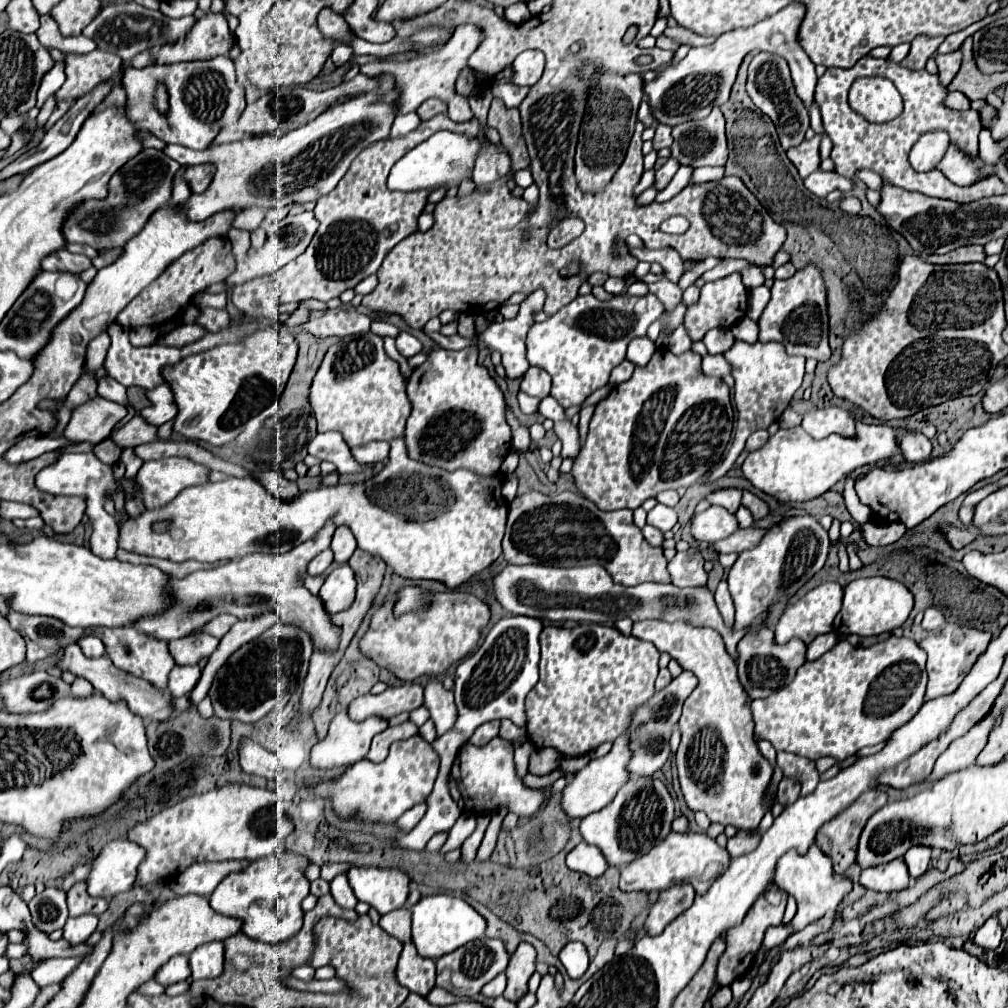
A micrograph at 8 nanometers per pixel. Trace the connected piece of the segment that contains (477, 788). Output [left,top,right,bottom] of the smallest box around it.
[451,737,545,817]

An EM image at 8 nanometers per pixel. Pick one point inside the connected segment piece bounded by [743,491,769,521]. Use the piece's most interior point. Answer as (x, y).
(758, 509)

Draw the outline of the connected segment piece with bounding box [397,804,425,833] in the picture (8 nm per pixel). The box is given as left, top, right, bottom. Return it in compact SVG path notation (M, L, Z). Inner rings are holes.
M422 804L415 805L413 809L409 809L405 815L401 815L397 819L397 825L401 827L403 833L407 833L407 831L411 831L423 819L423 815L425 815L425 809L423 809Z

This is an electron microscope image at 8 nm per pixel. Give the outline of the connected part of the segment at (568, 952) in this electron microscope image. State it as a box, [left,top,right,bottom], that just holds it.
[559,943,589,979]

